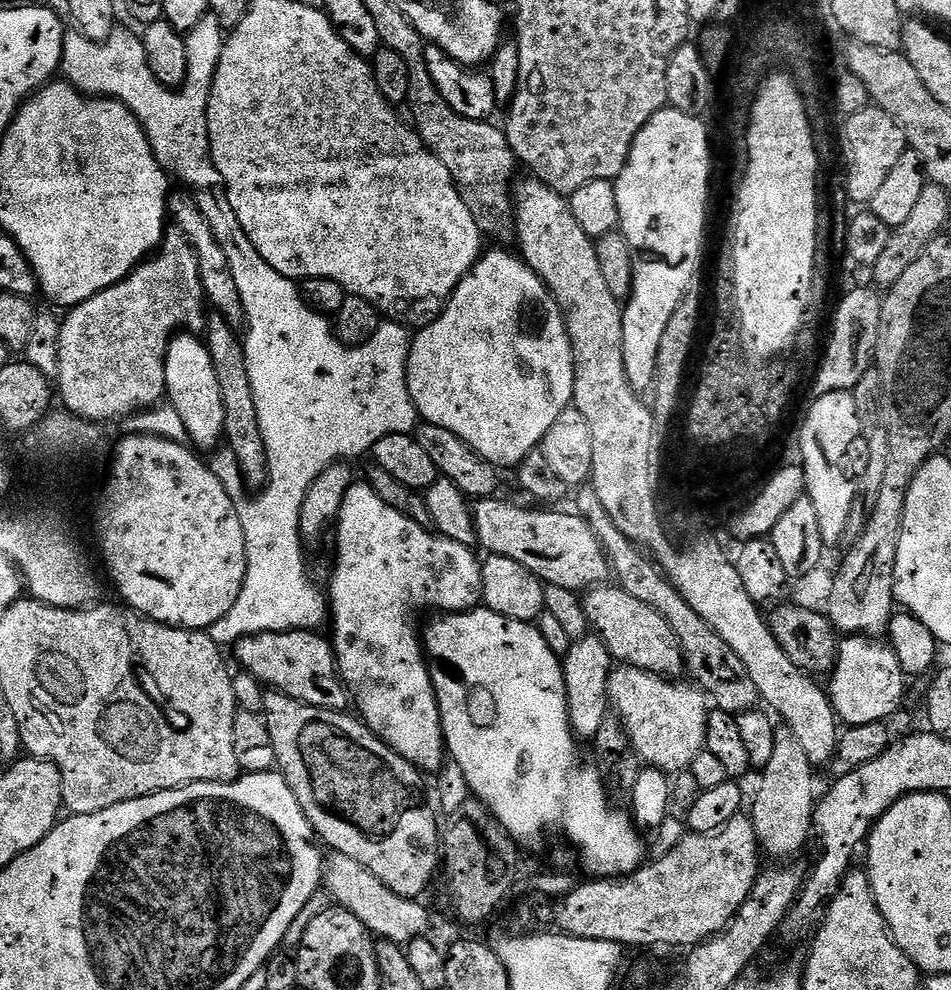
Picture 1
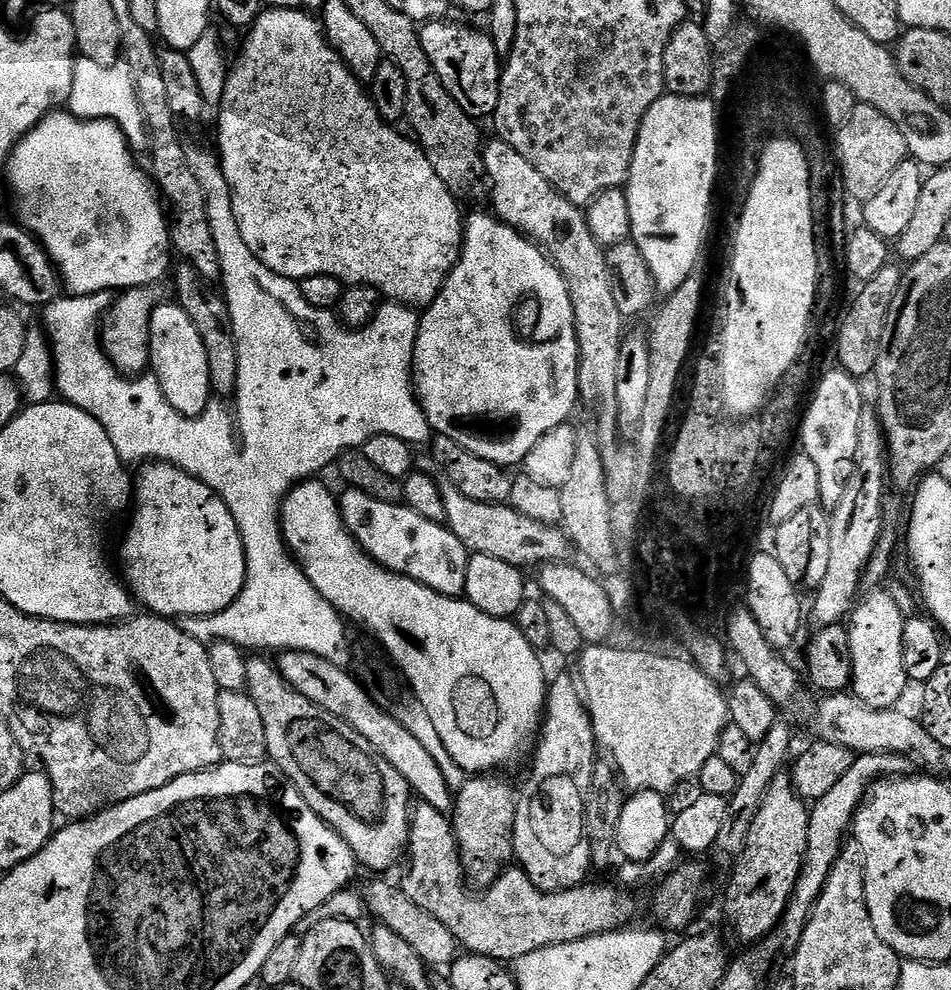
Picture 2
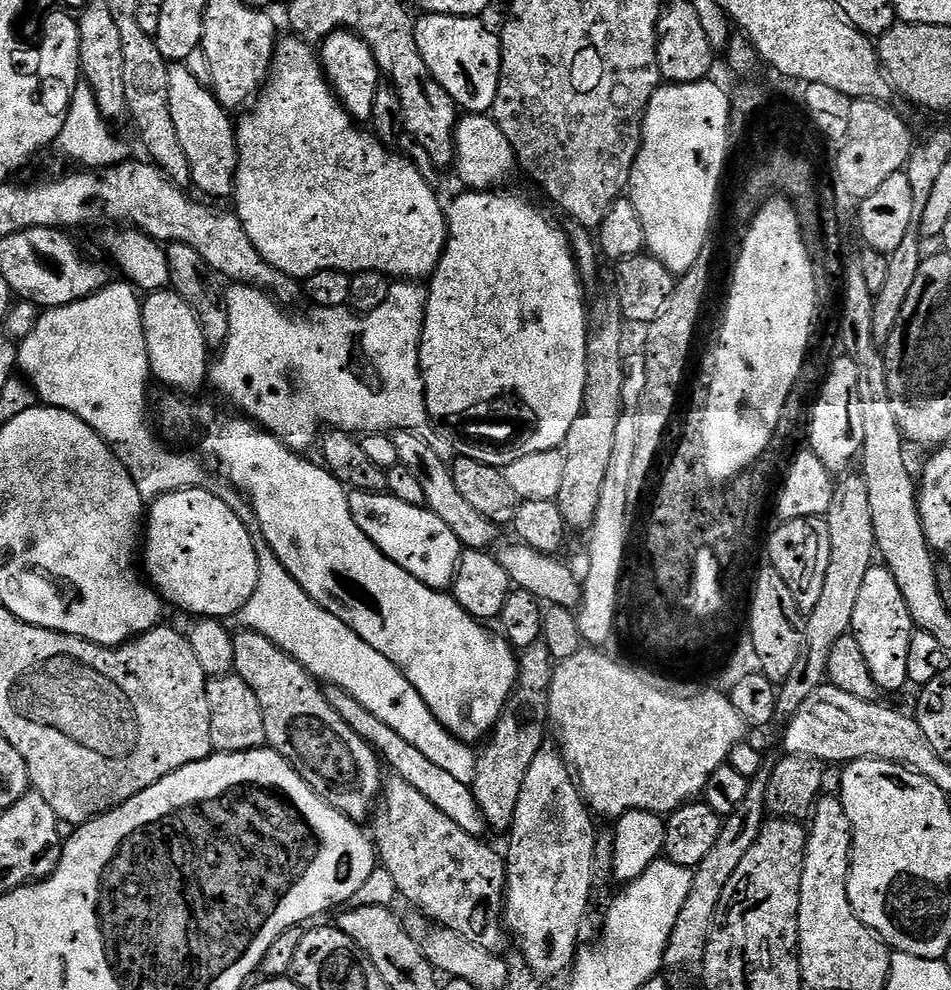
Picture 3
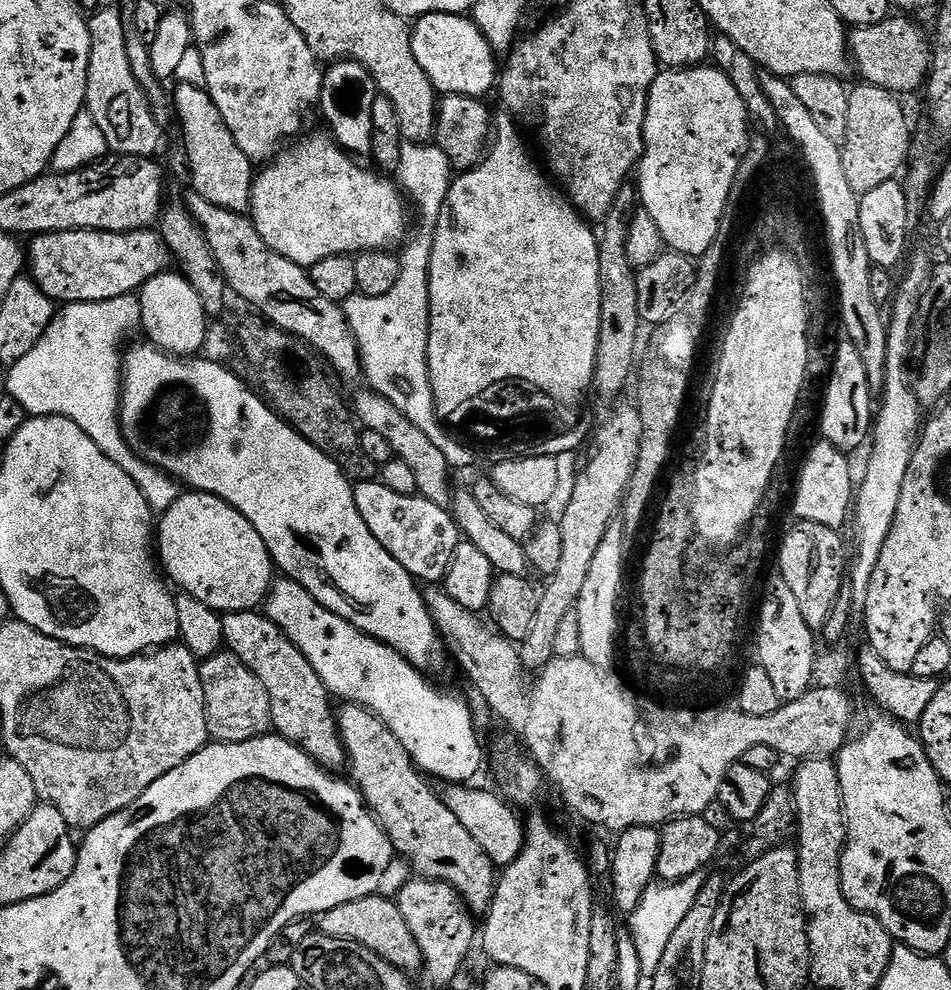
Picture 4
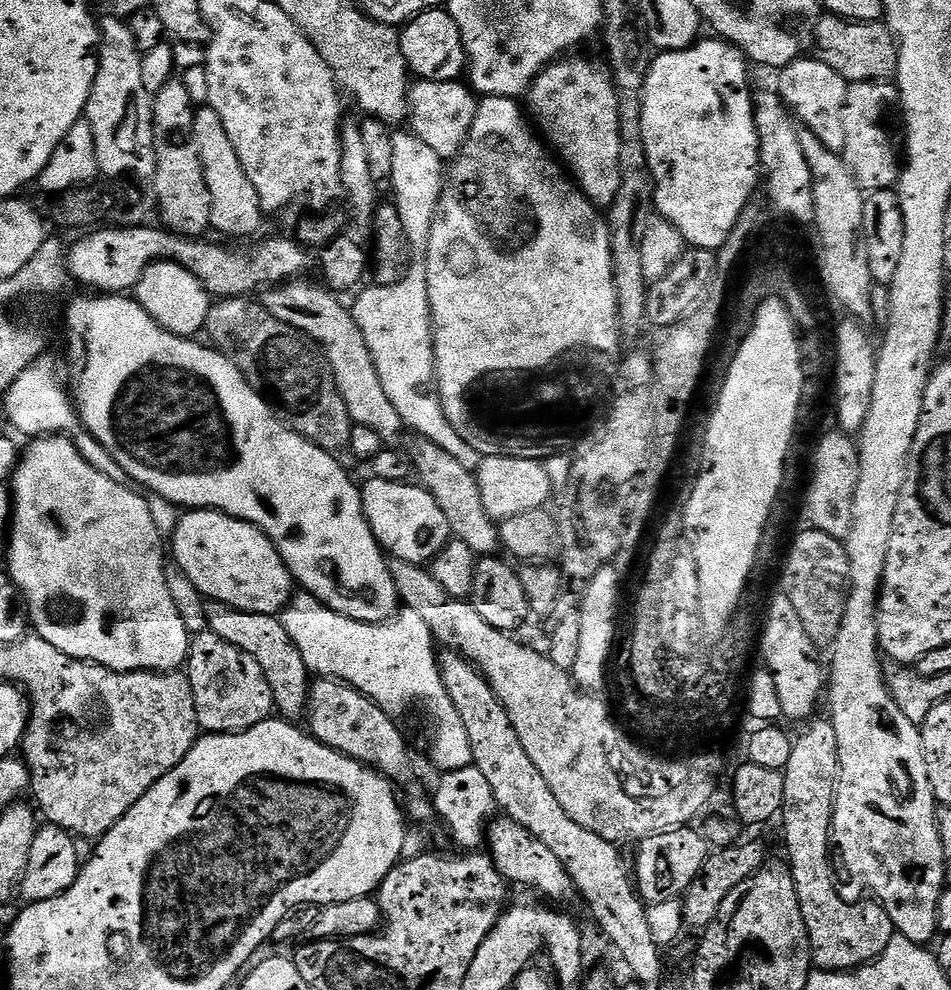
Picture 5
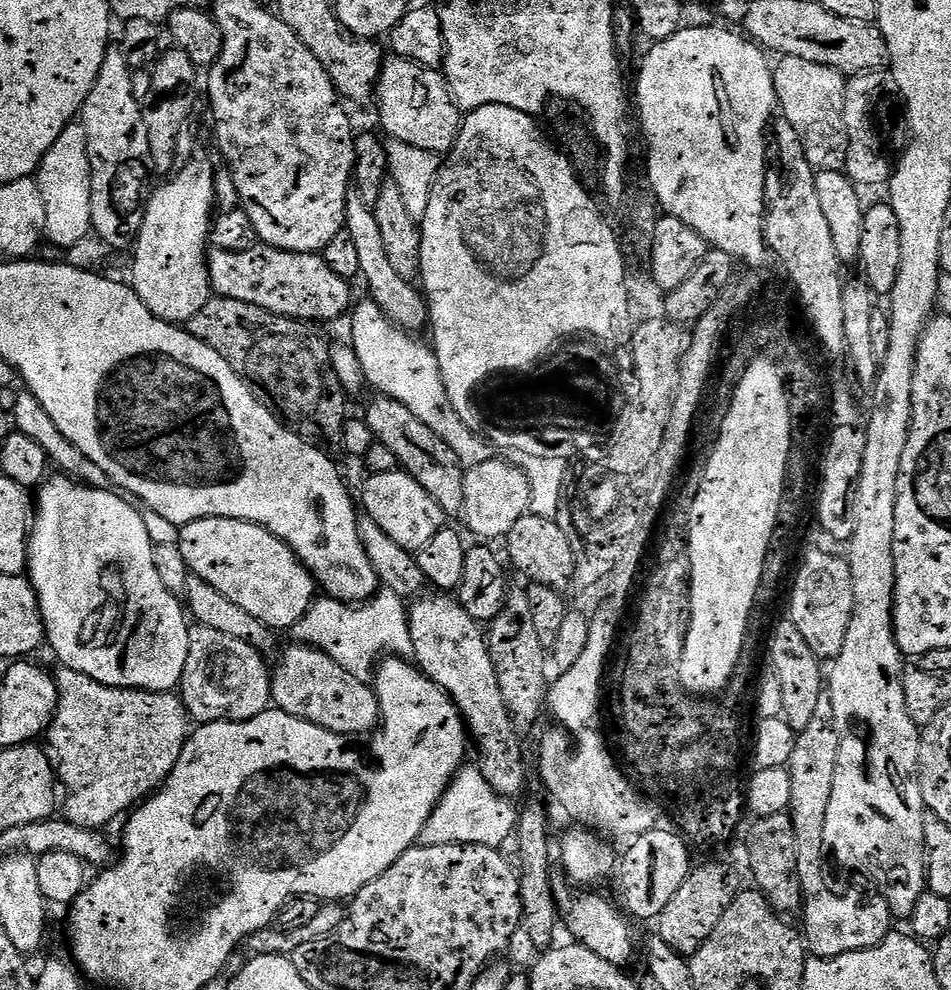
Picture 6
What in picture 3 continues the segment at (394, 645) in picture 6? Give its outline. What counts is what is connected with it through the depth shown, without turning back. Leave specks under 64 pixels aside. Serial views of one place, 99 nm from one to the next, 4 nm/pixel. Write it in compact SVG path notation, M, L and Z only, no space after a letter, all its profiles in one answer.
M257 543L256 553L258 554L258 586L254 586L254 598L250 598L250 602L246 602L246 606L242 606L242 610L236 613L235 623L240 623L239 627L249 632L266 634L266 638L270 638L274 646L286 650L290 658L297 660L317 680L325 685L346 690L346 694L350 694L354 702L362 702L362 706L366 706L366 710L370 710L374 718L386 722L390 730L396 731L401 738L406 738L406 742L411 742L423 756L430 758L430 762L435 762L441 770L447 770L451 776L458 778L458 782L472 785L477 753L457 736L450 735L442 726L442 722L434 718L430 706L422 702L422 694L418 694L418 690L410 686L402 670L398 670L398 666L394 666L390 658L378 654L378 650L374 650L370 642L362 642L362 638L358 638L354 629L346 626L346 622L342 622L342 618L334 618L330 610L314 602L314 598L310 598L310 594L306 594L306 590L302 590L302 586L294 582L290 570L286 570L286 566L278 562L274 550L270 550L268 544Z

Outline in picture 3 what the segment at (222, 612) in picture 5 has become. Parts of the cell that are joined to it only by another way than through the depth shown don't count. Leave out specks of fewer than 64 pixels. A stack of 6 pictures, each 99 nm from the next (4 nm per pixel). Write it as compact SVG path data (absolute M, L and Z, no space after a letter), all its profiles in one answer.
M240 630L233 635L233 644L235 675L240 676L242 682L250 686L250 690L254 690L254 695L258 697L258 702L262 706L266 722L267 747L282 754L282 758L286 758L286 762L290 762L290 766L294 766L294 770L302 774L304 781L319 796L326 798L326 802L330 802L330 806L334 806L352 820L367 821L377 811L378 801L386 783L385 773L380 773L382 761L376 755L376 751L362 738L358 738L358 734L354 734L350 725L342 722L334 706L330 706L330 702L324 696L321 681L307 672L297 660L290 658L286 650L274 646L274 642L266 638L266 634Z

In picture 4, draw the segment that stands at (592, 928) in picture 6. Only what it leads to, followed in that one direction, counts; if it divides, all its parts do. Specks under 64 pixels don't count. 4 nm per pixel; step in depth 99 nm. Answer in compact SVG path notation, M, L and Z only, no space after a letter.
M449 784L443 789L442 798L446 806L450 806L454 818L458 818L458 822L462 822L462 827L469 832L470 838L474 838L474 842L482 846L486 858L490 858L490 862L496 865L497 869L506 869L524 848L525 821L522 816L520 820L519 814L516 813L519 811L503 795L476 787Z

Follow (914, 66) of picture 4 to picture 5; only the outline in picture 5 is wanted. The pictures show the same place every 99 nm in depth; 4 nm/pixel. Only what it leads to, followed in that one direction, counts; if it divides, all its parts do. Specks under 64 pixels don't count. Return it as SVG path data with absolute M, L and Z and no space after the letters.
M831 14L821 15L816 22L812 28L815 59L826 62L830 70L838 70L838 74L842 74L842 78L849 84L871 80L888 82L895 77L900 49L887 23L844 20L841 16Z

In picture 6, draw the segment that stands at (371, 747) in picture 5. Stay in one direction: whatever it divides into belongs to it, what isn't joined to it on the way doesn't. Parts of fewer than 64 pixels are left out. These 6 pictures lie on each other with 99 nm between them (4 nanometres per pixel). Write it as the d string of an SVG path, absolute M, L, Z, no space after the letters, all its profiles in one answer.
M292 642L292 645L285 650L280 665L271 673L271 678L272 704L279 711L290 714L294 718L305 720L314 726L322 726L345 738L351 737L351 732L356 736L362 735L363 732L375 733L380 723L380 703L373 685L354 678L354 674L350 674L350 670L342 670L342 666L338 666L338 662L334 662L334 658L330 658L318 648L312 648L309 644Z

